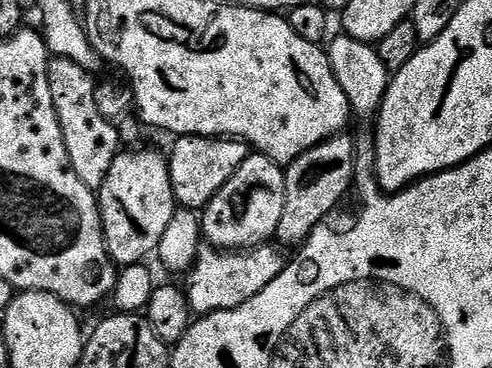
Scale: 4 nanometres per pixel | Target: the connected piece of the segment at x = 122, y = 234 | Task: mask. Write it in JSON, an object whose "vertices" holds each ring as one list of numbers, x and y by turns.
{"vertices":[[152,148,124,150,114,158,106,182,98,189,100,221,104,223,104,241,113,264,125,266,147,261,157,251,170,220,178,209,168,173,165,153]]}

